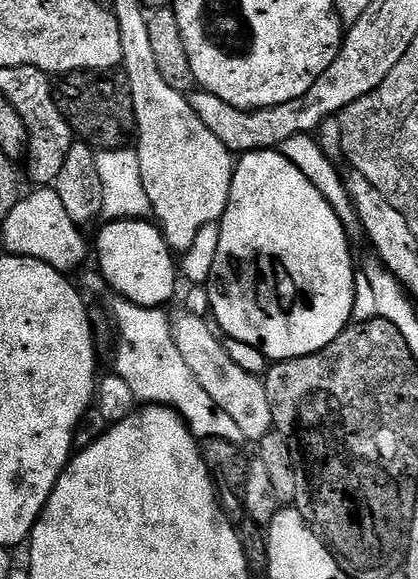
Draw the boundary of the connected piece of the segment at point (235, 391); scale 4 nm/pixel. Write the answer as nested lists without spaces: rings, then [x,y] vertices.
[[[183,313],[174,318],[171,330],[173,339],[177,343],[177,351],[185,358],[189,371],[197,375],[197,383],[209,391],[213,403],[221,407],[241,427],[244,438],[248,442],[259,442],[266,433],[272,432],[273,415],[269,407],[269,395],[265,391],[262,380],[258,376],[243,371],[241,367],[233,363],[233,359],[227,354],[228,346],[222,345],[211,334],[212,326],[202,321],[195,313]]]

